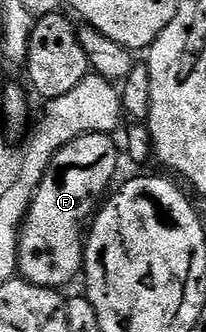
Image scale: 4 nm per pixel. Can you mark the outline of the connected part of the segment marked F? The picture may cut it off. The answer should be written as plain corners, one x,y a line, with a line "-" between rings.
85,134
81,138
71,140
71,144
67,144
51,160
49,171
33,193
33,202
25,215
25,223
21,226
21,239
17,245
17,269
25,281
56,290
65,288
68,282
73,282
76,278
78,281
82,277
87,227
102,205
103,199
110,193
109,185
117,174
117,165
122,158
118,143
116,146
113,140
107,134

